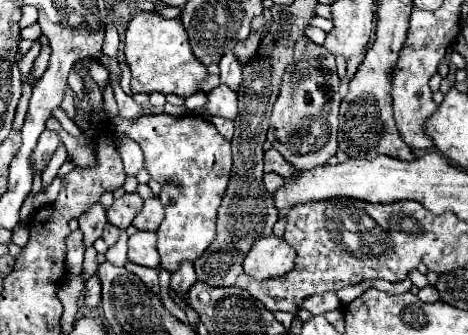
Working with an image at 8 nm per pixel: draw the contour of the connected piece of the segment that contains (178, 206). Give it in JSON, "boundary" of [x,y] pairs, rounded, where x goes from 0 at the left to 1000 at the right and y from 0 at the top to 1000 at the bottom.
{"boundary":[[[415,340],[299,346],[291,364],[248,346],[244,376],[299,430],[312,472],[308,501],[346,549],[342,603],[355,627],[355,651],[333,699],[346,770],[342,794],[368,818],[385,800],[385,782],[415,782],[427,770],[462,704],[462,633],[496,501],[491,424],[462,394],[449,358]]]}

